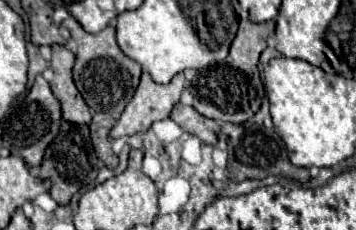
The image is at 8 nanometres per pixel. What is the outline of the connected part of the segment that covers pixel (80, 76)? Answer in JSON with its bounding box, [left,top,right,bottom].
[62,17,142,119]

